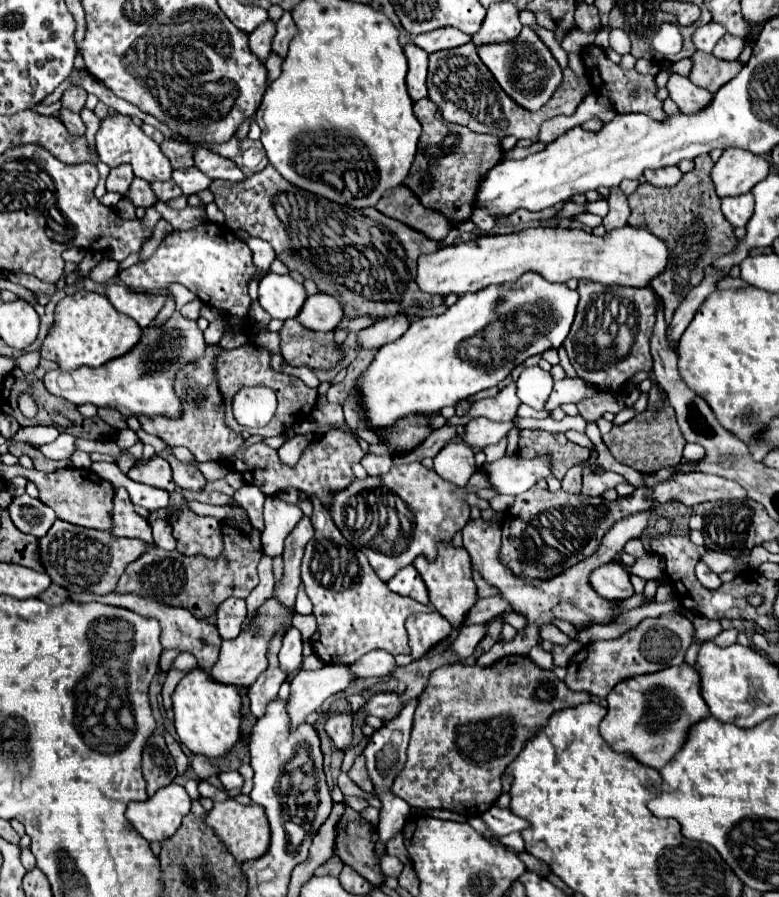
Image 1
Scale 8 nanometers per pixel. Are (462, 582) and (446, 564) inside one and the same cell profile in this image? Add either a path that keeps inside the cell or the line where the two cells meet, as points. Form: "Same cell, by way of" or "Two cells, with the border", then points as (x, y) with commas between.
Same cell, by way of (458, 572)

